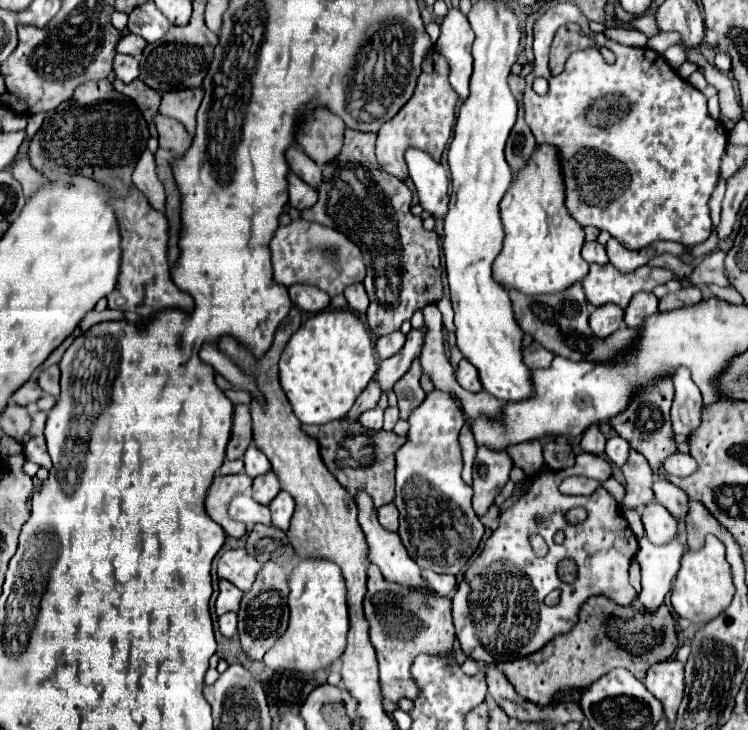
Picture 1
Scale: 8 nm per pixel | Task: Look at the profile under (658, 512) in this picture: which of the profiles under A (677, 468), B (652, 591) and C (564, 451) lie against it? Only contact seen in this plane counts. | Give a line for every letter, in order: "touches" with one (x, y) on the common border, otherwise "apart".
A: apart
B: touches (658, 544)
C: apart

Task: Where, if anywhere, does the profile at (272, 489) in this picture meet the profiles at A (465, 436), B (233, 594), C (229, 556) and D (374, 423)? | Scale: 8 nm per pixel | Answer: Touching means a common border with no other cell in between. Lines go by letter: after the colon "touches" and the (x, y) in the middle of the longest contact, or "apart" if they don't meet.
A: apart
B: apart
C: apart
D: apart

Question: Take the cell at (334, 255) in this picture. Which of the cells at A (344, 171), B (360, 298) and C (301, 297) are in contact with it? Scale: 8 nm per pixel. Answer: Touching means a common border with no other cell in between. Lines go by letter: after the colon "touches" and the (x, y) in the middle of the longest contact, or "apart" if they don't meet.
A: touches (346, 236)
B: touches (350, 285)
C: touches (312, 285)

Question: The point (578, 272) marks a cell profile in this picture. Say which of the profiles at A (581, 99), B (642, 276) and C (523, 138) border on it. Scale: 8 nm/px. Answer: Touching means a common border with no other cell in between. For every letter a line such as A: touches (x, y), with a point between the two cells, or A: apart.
A: touches (563, 184)
B: touches (587, 273)
C: touches (527, 161)

